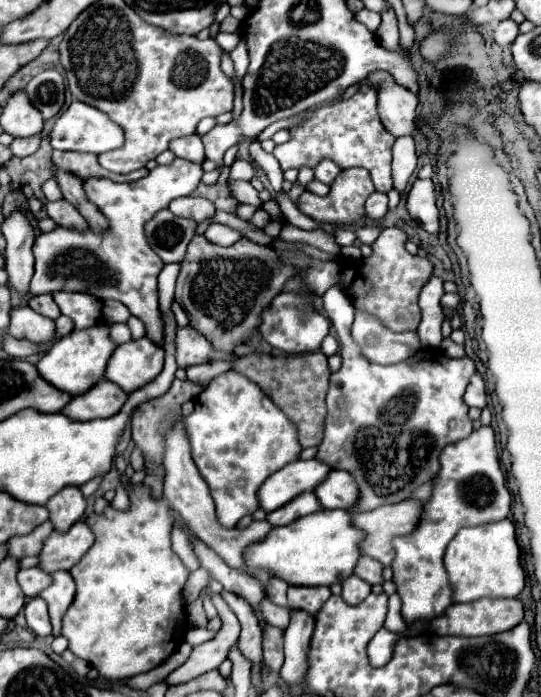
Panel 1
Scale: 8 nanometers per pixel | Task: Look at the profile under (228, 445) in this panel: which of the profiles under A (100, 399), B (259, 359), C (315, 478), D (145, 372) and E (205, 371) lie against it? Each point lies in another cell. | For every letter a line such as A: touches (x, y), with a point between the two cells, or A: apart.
A: apart
B: touches (273, 402)
C: touches (269, 476)
D: apart
E: touches (218, 374)

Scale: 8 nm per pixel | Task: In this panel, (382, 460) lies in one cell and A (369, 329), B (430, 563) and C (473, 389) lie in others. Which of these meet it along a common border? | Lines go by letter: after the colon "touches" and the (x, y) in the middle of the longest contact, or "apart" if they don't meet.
A: touches (366, 356)
B: touches (443, 448)
C: touches (465, 390)

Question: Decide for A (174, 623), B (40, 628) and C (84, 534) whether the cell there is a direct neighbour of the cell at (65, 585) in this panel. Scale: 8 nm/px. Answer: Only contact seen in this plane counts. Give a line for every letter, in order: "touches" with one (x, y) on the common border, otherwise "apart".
A: touches (71, 601)
B: touches (47, 613)
C: touches (60, 570)

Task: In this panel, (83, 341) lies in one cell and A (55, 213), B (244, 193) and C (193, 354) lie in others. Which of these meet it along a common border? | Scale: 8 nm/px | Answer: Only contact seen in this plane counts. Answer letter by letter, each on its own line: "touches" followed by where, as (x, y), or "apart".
A: apart
B: apart
C: apart

